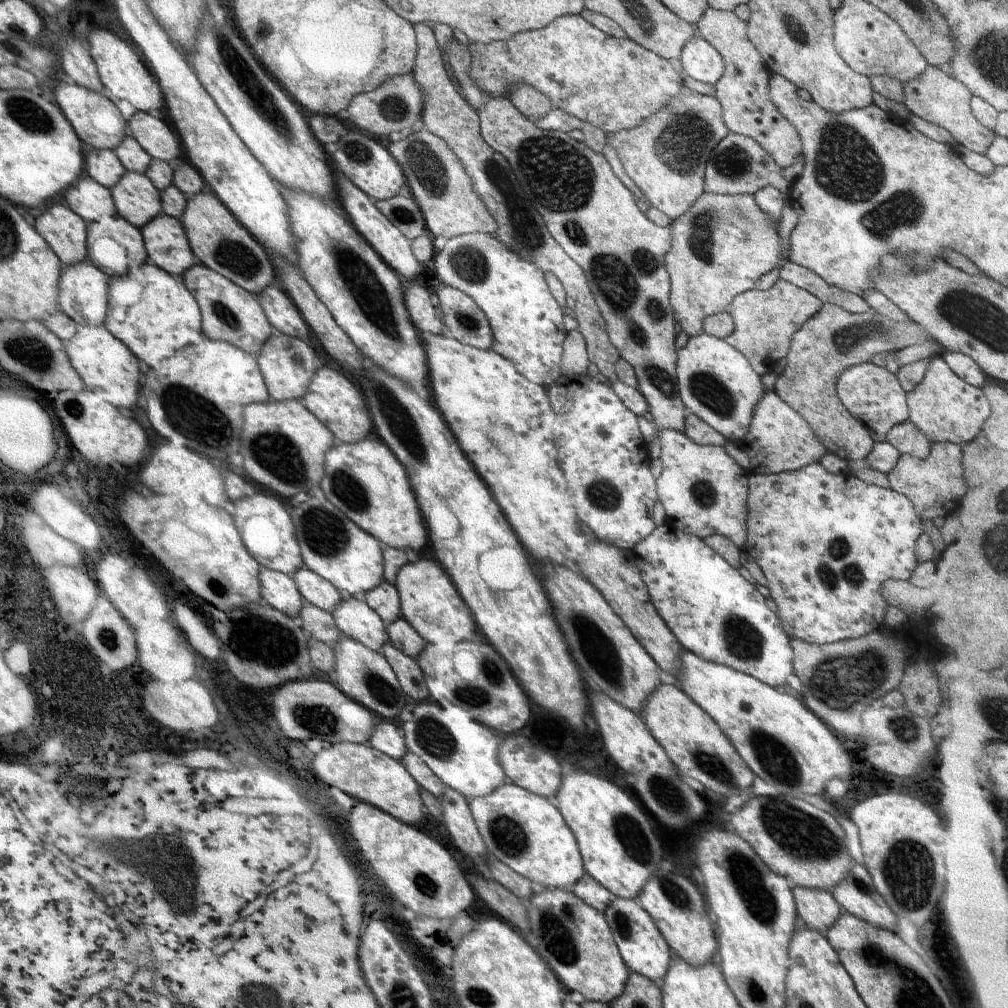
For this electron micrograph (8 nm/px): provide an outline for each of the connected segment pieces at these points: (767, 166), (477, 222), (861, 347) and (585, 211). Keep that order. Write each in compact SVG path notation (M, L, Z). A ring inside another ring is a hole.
M731 133L726 139L720 140L712 150L711 156L705 165L706 193L718 195L754 195L762 188L768 186L776 188L779 192L790 196L792 183L786 181L783 170L780 169L772 156L764 151L757 143L743 135Z
M428 130L418 131L397 142L392 141L388 150L402 168L407 180L406 193L420 207L432 238L442 236L450 240L462 234L482 232L495 235L498 232L496 220L490 216L484 202L474 192L472 178L466 174L464 164L456 158L442 138Z
M826 303L792 336L785 356L786 368L781 375L777 375L773 391L808 422L814 436L826 446L828 452L846 461L862 460L872 452L874 440L864 423L854 418L840 402L836 392L838 376L846 368L871 363L876 354L886 355L909 346L923 347L928 342L940 345L912 320L904 324L882 315L852 314L844 308Z
M487 97L483 108L477 113L486 144L506 158L524 194L544 219L552 239L582 268L604 317L610 342L619 356L635 370L637 389L646 399L653 418L656 441L662 430L683 433L688 410L680 398L676 378L677 351L674 341L677 322L669 301L671 281L665 268L665 257L672 245L670 224L667 227L653 224L640 212L634 194L622 184L603 154L594 152L584 142L574 140L568 133L538 128L507 98ZM604 264L612 264L616 272L604 272Z

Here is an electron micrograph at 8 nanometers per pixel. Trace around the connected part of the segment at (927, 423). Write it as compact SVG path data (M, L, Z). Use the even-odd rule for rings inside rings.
M932 356L920 384L907 392L909 420L919 428L931 444L950 442L963 445L982 434L984 422L990 416L991 406L983 388L976 388L958 378L941 356Z

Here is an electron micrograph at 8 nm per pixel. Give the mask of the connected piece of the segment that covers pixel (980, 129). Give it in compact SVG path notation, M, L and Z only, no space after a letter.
M928 65L920 76L904 82L902 87L905 95L903 106L915 116L947 131L957 144L974 153L985 155L986 150L996 140L995 133L985 128L972 115L969 103L973 95L948 71Z

